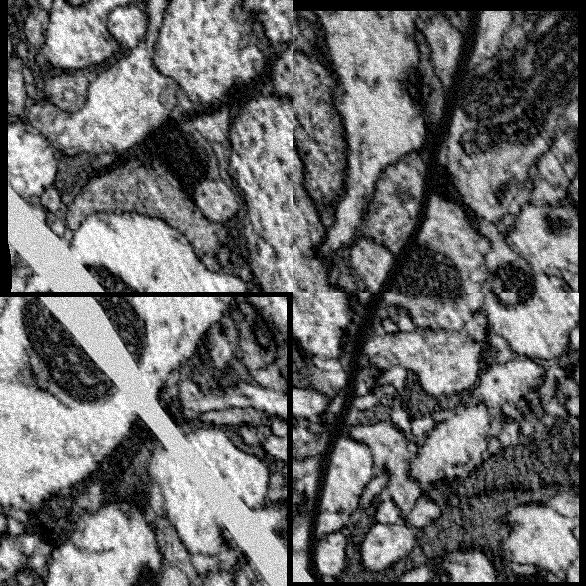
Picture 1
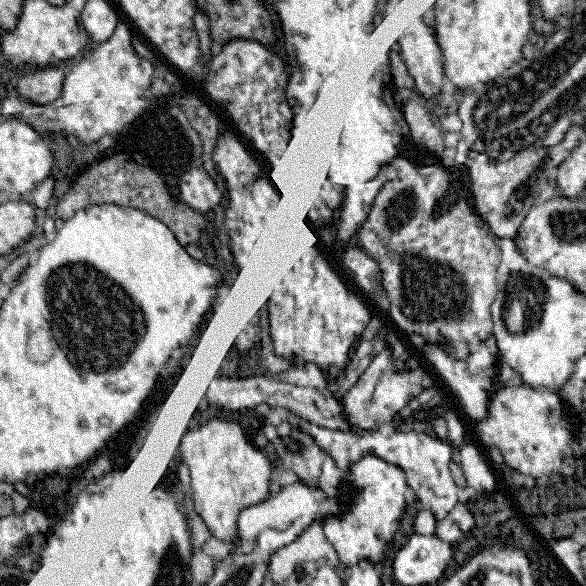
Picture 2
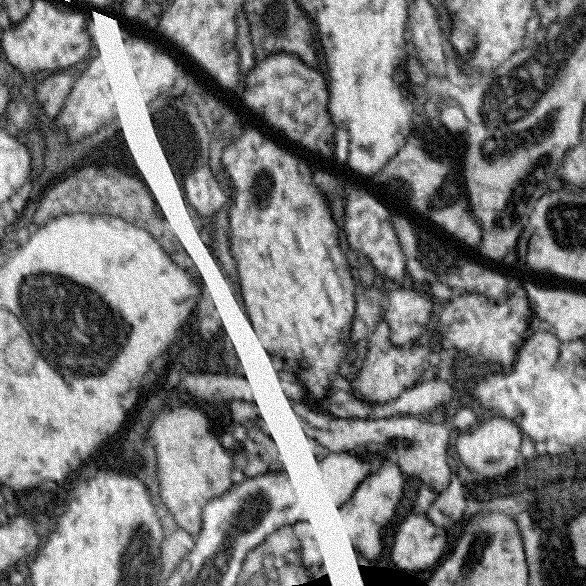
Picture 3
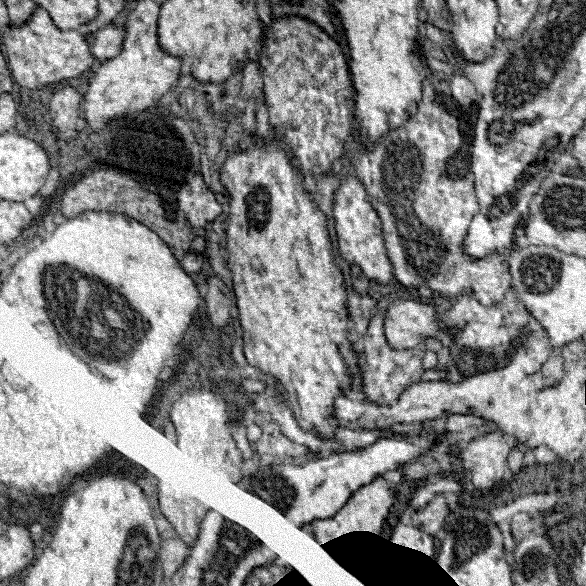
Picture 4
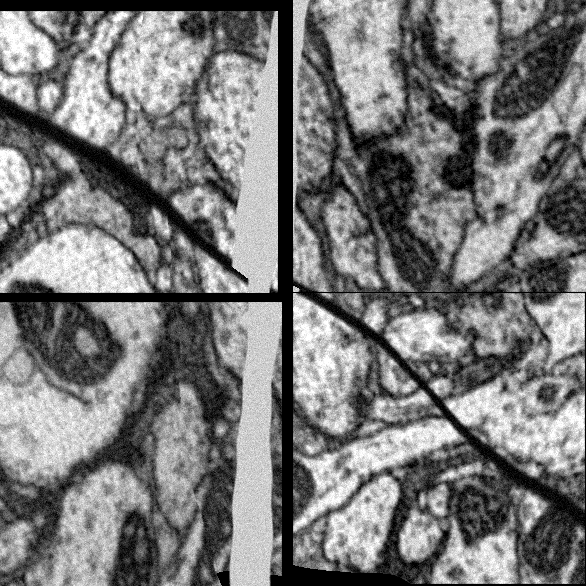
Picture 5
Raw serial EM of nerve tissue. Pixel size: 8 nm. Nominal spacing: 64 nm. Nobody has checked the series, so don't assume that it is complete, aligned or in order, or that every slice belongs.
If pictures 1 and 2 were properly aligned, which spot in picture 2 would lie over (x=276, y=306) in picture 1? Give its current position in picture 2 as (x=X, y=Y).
(x=299, y=303)

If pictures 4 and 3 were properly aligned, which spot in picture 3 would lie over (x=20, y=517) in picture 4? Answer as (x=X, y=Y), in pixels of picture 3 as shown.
(x=24, y=502)

